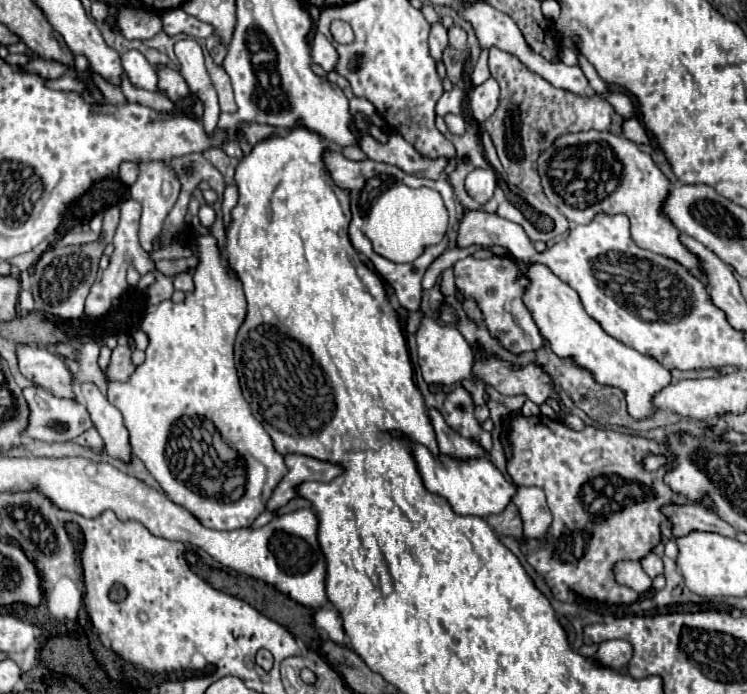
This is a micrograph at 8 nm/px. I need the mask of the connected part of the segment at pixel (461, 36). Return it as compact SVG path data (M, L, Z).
M451 25L449 27L449 45L443 51L443 63L447 67L447 77L453 85L457 85L461 81L465 57L467 57L467 33L465 33L465 29Z

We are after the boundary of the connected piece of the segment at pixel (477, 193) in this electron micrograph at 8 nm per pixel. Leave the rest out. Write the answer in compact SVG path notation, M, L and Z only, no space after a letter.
M475 169L465 179L467 193L481 205L485 205L493 197L495 187L497 187L497 177L493 169Z

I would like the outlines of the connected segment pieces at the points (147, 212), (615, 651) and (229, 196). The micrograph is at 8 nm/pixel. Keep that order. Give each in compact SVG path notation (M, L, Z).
M139 161L137 181L131 185L129 191L131 191L131 197L135 201L139 201L141 207L143 207L143 213L141 213L141 229L139 229L141 247L145 251L151 251L153 239L161 233L165 217L167 217L167 213L171 211L171 207L177 201L177 195L181 191L181 183L179 183L177 173L173 171L173 167L167 165L165 161Z
M611 639L599 645L597 661L601 661L601 665L609 665L611 669L621 669L629 663L631 655L633 655L633 647L627 641Z
M227 187L225 195L223 195L223 215L225 215L225 225L229 225L229 213L233 209L233 205L237 203L237 189L235 187Z

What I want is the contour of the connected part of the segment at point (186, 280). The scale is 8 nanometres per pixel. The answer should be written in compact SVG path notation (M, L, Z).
M181 273L175 277L175 289L183 291L183 293L191 293L193 291L193 277L191 273Z

